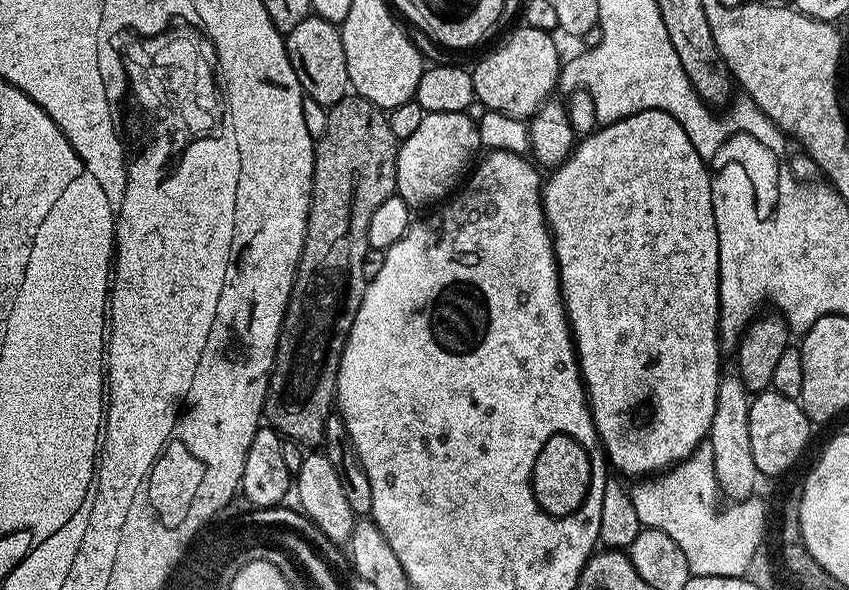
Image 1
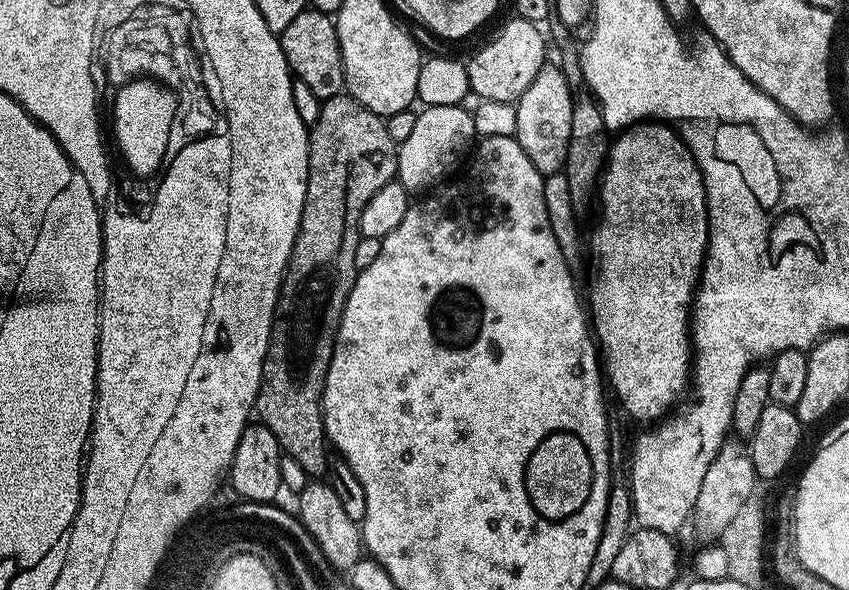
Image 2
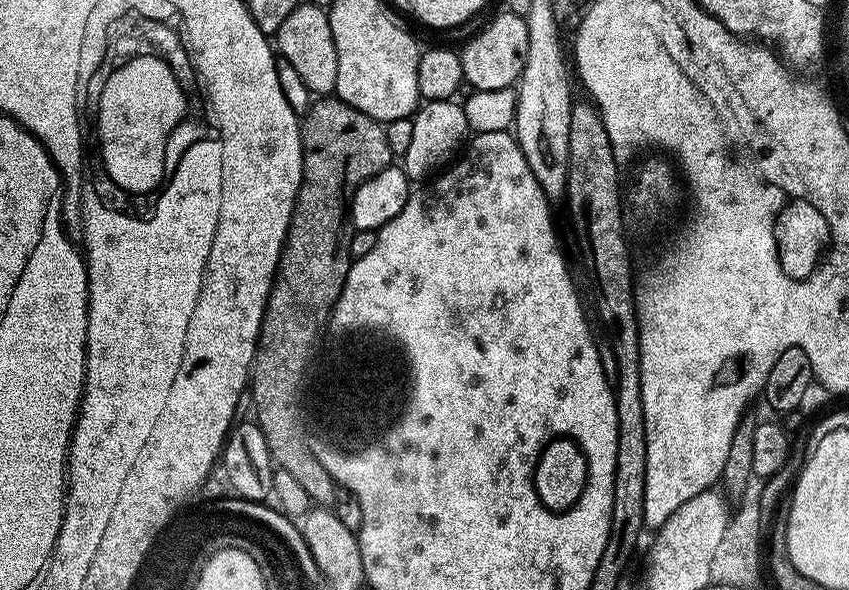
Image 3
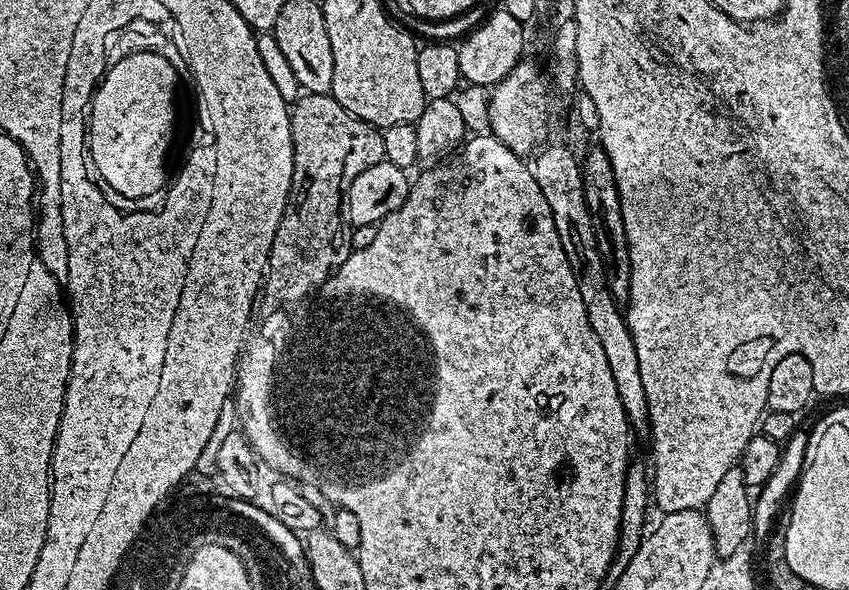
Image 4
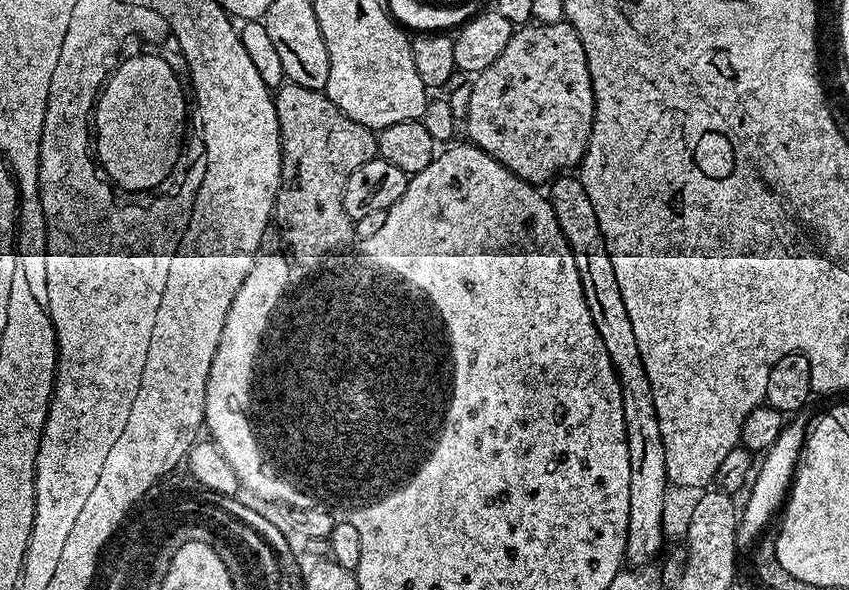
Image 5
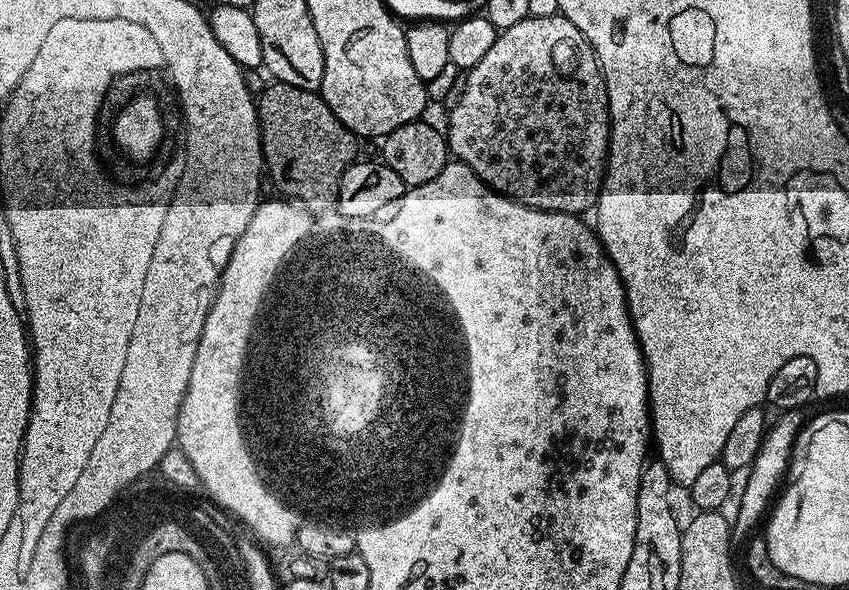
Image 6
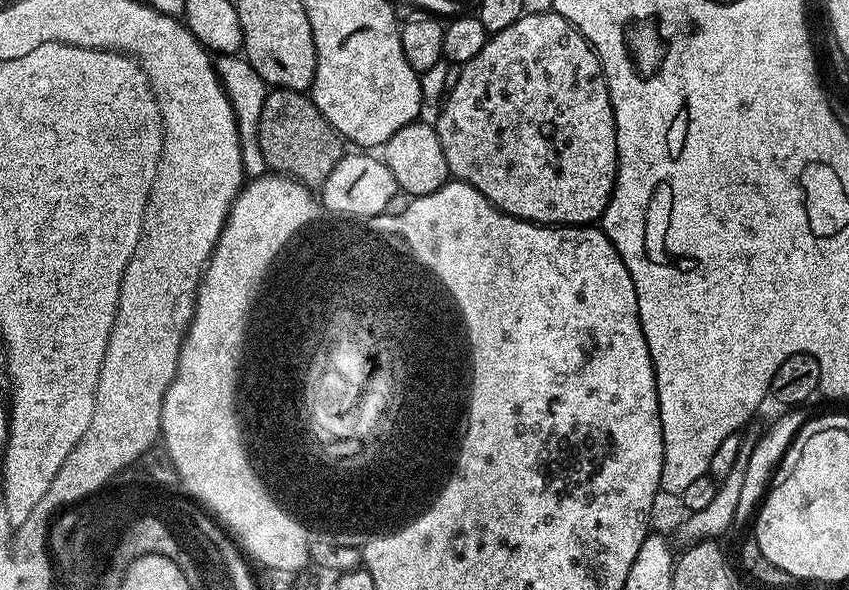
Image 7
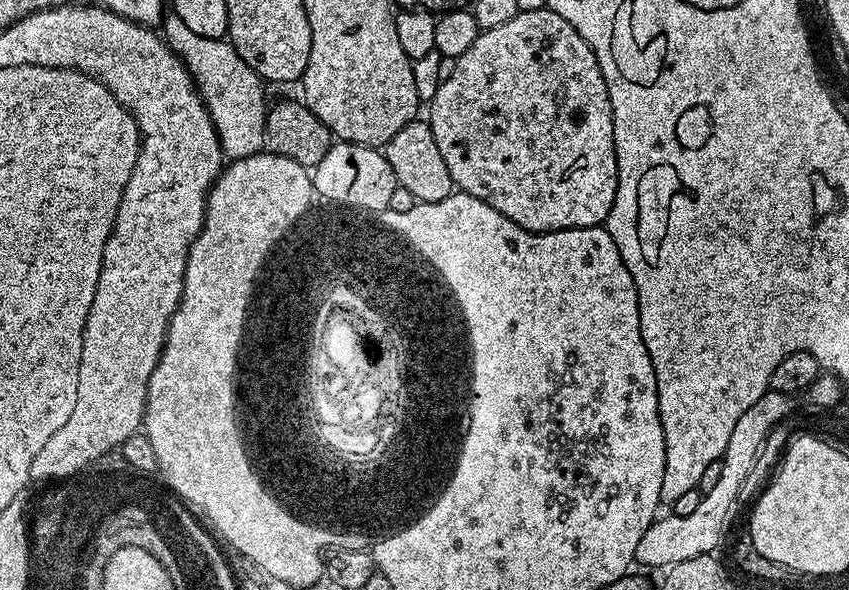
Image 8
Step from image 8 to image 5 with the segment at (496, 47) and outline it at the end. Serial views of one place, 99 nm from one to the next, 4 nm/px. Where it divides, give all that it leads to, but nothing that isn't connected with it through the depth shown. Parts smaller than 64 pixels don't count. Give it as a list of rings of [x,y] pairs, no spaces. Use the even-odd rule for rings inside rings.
[[[536,24],[515,29],[506,42],[506,50],[486,66],[486,70],[475,73],[472,88],[467,89],[468,124],[467,139],[494,158],[506,170],[535,186],[547,185],[557,176],[575,169],[586,154],[592,137],[592,123],[596,113],[596,99],[592,89],[590,70],[586,62],[586,50],[578,38],[572,36],[572,25]]]

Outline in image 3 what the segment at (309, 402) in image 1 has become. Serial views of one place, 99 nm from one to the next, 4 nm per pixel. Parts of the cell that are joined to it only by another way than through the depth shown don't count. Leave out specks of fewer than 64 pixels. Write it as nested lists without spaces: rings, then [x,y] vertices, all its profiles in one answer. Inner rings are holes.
[[[316,98],[309,103],[308,111],[302,116],[300,137],[304,151],[304,173],[290,218],[288,236],[284,240],[283,255],[287,258],[281,258],[276,267],[276,276],[272,279],[272,289],[260,327],[260,341],[256,344],[256,356],[252,359],[250,396],[252,392],[252,404],[256,407],[254,422],[266,438],[273,465],[286,470],[306,490],[313,505],[332,506],[336,502],[338,485],[328,472],[328,466],[318,462],[306,436],[304,440],[300,433],[300,379],[303,378],[308,363],[314,360],[326,318],[342,294],[342,286],[348,277],[350,257],[342,240],[340,244],[340,235],[344,232],[344,224],[346,228],[352,196],[363,180],[369,180],[374,174],[389,167],[394,157],[385,125],[362,114],[362,110],[354,110],[354,106],[338,98]]]

